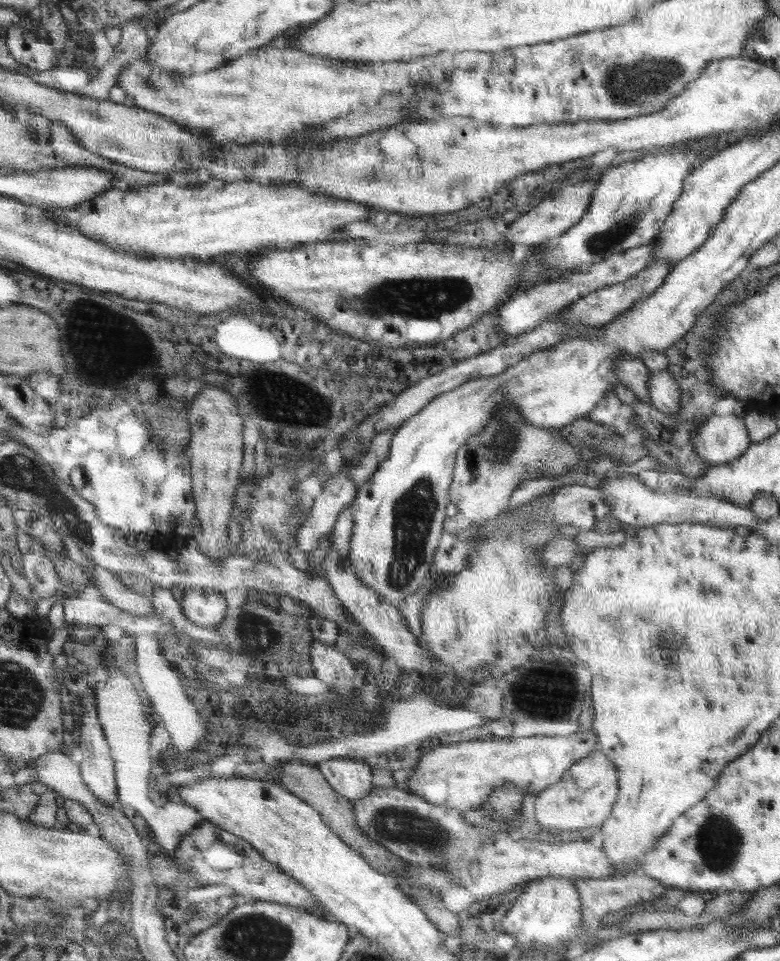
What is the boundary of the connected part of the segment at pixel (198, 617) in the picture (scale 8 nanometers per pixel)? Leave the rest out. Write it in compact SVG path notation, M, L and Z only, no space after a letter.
M199 588L187 590L181 601L183 615L194 624L216 627L227 616L227 605L220 592L206 592Z

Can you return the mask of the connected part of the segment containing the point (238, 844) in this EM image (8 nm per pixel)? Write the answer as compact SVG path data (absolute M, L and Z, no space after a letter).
M207 820L198 823L191 831L180 837L174 854L164 850L164 853L157 853L156 856L149 858L151 873L154 875L153 884L157 888L184 888L188 885L181 878L193 876L201 884L228 886L234 891L234 895L246 896L249 900L266 900L294 908L306 908L306 911L316 908L319 912L324 912L317 898L298 884L299 880L287 876L243 837L236 836L235 833Z

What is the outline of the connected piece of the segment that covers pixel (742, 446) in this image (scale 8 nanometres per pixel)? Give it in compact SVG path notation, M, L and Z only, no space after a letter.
M712 415L707 418L691 438L696 456L704 463L721 465L738 459L752 444L742 417Z

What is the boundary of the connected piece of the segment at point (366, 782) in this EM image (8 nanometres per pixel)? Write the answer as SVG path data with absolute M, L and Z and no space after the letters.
M328 758L319 763L331 787L351 803L368 796L372 785L372 768L358 758Z

